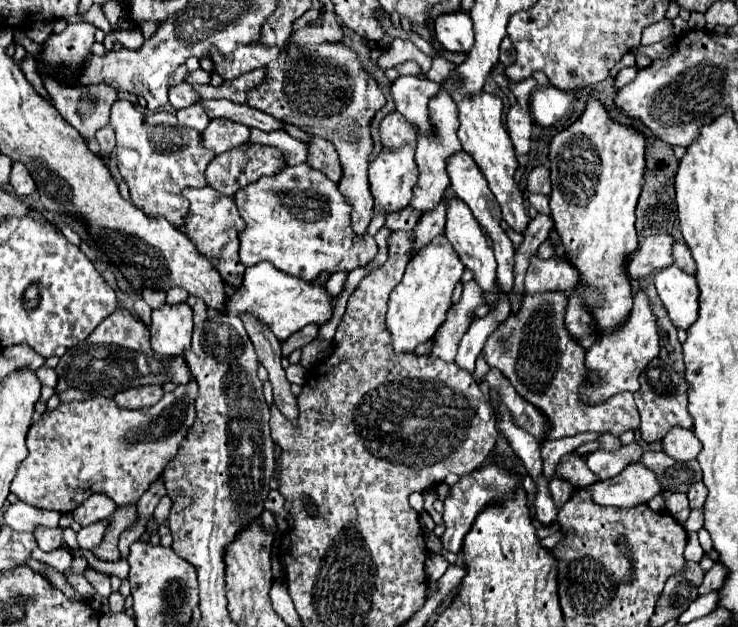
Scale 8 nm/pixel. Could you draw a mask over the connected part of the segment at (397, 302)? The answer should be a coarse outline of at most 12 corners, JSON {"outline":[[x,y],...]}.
{"outline":[[444,234],[392,290],[396,352],[434,338],[464,264]]}

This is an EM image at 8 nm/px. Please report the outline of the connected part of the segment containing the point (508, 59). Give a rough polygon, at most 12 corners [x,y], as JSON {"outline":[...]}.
{"outline":[[507,35],[500,45],[499,61],[508,67],[516,61],[516,51]]}

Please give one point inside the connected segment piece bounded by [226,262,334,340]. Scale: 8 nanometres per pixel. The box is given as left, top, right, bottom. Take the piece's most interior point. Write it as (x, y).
(285, 304)

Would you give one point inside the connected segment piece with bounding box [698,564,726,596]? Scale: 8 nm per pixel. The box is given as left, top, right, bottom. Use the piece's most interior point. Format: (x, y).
(713, 579)

